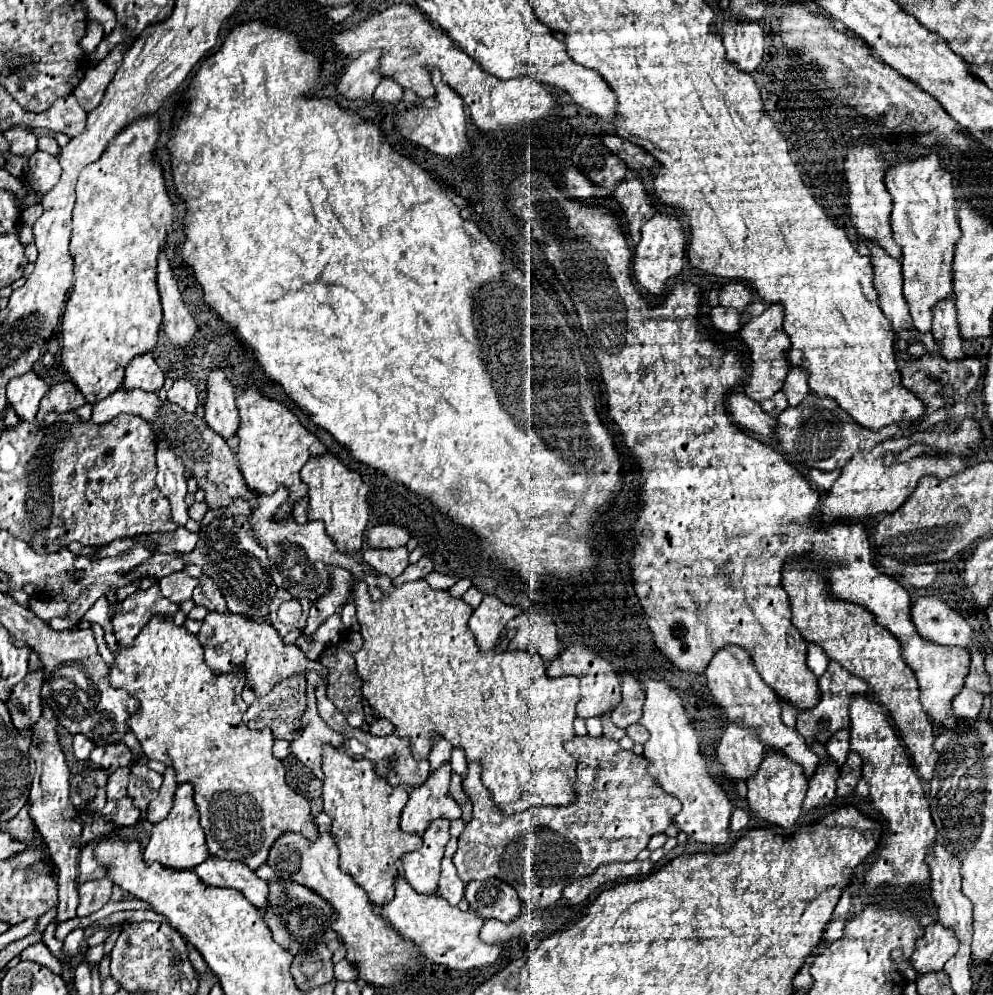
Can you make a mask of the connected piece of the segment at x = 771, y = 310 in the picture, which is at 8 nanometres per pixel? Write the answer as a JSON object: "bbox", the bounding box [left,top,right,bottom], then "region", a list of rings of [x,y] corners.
{"bbox":[739,305,791,401],"region":[[[769,305],[761,315],[753,317],[751,321],[747,321],[739,329],[739,337],[749,347],[751,361],[753,361],[751,379],[749,379],[749,385],[745,385],[745,393],[753,401],[765,401],[773,393],[777,393],[783,387],[783,381],[785,381],[785,377],[789,373],[787,349],[791,349],[791,343],[789,343],[787,333],[783,333],[781,321],[783,321],[783,305]]]}

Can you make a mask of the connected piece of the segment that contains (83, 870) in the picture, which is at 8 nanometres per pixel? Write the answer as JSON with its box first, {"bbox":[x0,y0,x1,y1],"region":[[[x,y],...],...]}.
{"bbox":[77,843,105,887],"region":[[[87,843],[81,849],[81,859],[79,859],[79,877],[77,877],[77,887],[91,881],[91,879],[101,879],[105,877],[105,871],[97,865],[97,861],[93,859],[93,845]]]}

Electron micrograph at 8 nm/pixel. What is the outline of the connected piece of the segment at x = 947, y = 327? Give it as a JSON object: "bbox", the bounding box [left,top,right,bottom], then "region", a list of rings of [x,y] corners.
{"bbox":[933,299,963,359],"region":[[[951,299],[939,301],[939,305],[933,309],[933,337],[941,347],[941,355],[945,359],[963,359],[963,343],[957,327],[955,317],[955,303]]]}

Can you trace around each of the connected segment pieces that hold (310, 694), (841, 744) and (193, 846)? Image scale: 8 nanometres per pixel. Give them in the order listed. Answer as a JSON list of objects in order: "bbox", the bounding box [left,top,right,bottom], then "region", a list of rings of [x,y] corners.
[{"bbox":[289,673,343,779],"region":[[[309,673],[307,675],[307,709],[301,717],[301,735],[291,741],[289,751],[293,757],[297,757],[303,765],[311,767],[311,771],[323,779],[321,775],[321,745],[323,743],[331,743],[335,747],[343,747],[343,735],[335,733],[329,725],[325,725],[325,721],[319,717],[317,713],[317,705],[315,705],[315,685],[323,681],[323,677],[319,677],[317,673]]]},{"bbox":[825,729,849,765],"region":[[[839,729],[839,733],[835,733],[835,737],[831,737],[831,741],[827,741],[825,749],[837,765],[843,765],[843,761],[847,759],[847,753],[849,753],[849,729]]]},{"bbox":[143,781,209,869],"region":[[[187,781],[183,785],[177,785],[171,813],[163,821],[159,821],[159,825],[153,825],[153,831],[151,831],[143,857],[147,863],[159,861],[165,867],[173,867],[173,869],[193,869],[201,861],[205,861],[207,855],[209,855],[209,851],[205,845],[203,829],[199,825],[199,811],[193,803],[193,787]]]}]

